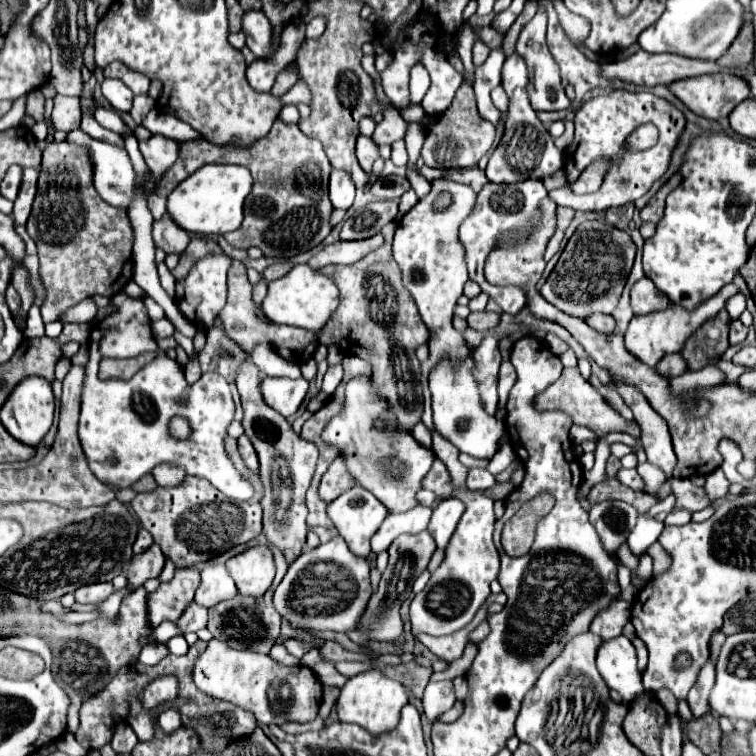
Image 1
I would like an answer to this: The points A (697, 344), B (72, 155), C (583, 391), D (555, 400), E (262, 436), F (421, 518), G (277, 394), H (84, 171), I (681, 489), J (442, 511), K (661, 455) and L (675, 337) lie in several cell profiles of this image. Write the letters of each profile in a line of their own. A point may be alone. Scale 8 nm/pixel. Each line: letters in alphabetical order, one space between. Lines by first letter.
A
B H
C D
E
F
G
I
J
K
L

